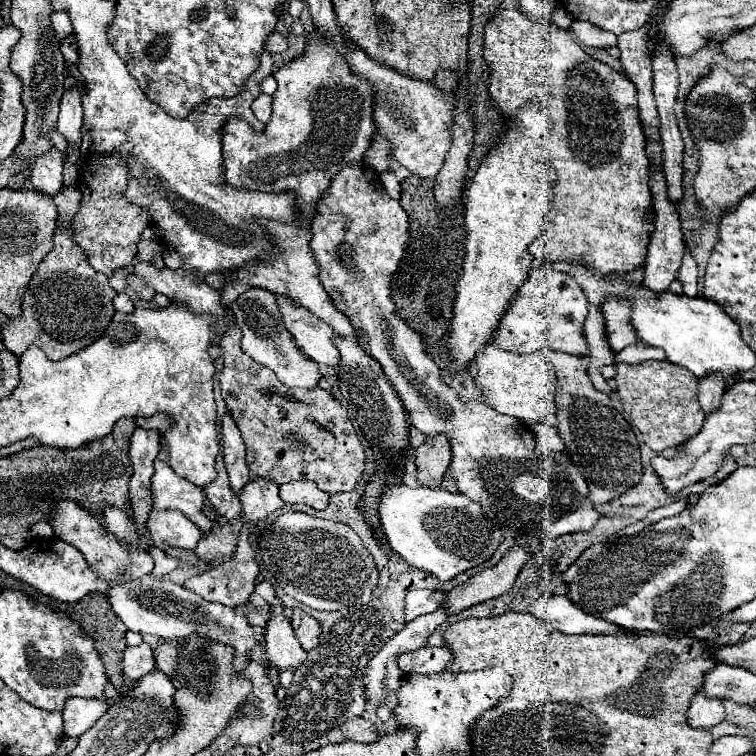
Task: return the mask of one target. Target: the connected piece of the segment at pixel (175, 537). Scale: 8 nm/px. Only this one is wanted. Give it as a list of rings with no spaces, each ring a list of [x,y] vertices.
[[[152,509],[146,525],[150,531],[152,543],[160,549],[168,549],[168,547],[194,549],[198,545],[198,541],[202,539],[202,529],[198,525],[194,525],[180,511]]]

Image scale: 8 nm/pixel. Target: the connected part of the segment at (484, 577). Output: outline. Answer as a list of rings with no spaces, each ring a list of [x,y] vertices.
[[[522,547],[512,549],[496,567],[470,577],[466,583],[448,591],[444,609],[448,611],[448,615],[456,615],[476,603],[508,593],[516,581],[516,575],[528,559],[530,555]]]

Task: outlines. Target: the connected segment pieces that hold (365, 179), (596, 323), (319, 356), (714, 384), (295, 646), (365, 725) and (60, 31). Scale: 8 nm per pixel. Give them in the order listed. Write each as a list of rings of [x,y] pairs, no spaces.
[[[354,161],[342,167],[332,177],[324,197],[316,203],[316,213],[310,229],[310,247],[320,267],[320,281],[324,289],[332,297],[336,309],[346,313],[356,331],[364,333],[360,345],[382,365],[386,379],[404,401],[410,423],[426,437],[450,435],[450,449],[454,457],[450,465],[450,475],[458,483],[458,491],[468,499],[480,503],[486,517],[492,517],[498,527],[518,533],[520,537],[534,537],[536,531],[546,537],[590,531],[600,519],[600,513],[590,503],[588,483],[586,479],[582,479],[578,467],[574,463],[566,463],[566,453],[536,455],[534,433],[530,427],[526,427],[526,423],[518,423],[518,419],[510,419],[508,415],[502,415],[480,401],[462,401],[458,393],[442,381],[440,367],[426,355],[420,335],[396,317],[394,303],[390,299],[390,279],[398,269],[398,263],[404,255],[404,245],[408,241],[408,215],[404,213],[400,201],[384,193],[378,173],[362,161]]]
[[[590,305],[590,313],[588,313],[588,319],[586,319],[586,325],[584,325],[584,333],[586,333],[586,339],[588,339],[588,345],[590,345],[590,363],[588,363],[588,375],[594,383],[594,387],[602,393],[606,393],[608,397],[614,397],[614,389],[608,387],[606,379],[600,375],[600,365],[608,365],[608,363],[614,363],[616,359],[616,353],[614,349],[610,349],[610,343],[606,339],[606,331],[604,331],[604,313],[600,307],[594,307]]]
[[[286,295],[276,299],[278,299],[284,325],[292,333],[296,345],[316,363],[336,367],[338,349],[332,343],[332,339],[336,337],[332,327],[318,321],[318,317],[310,315],[310,311],[302,311],[302,307],[294,307],[294,303],[286,299]]]
[[[708,375],[704,379],[700,379],[700,393],[698,393],[698,401],[704,409],[704,413],[714,413],[720,407],[720,399],[724,395],[726,381],[720,375]]]
[[[272,613],[266,625],[266,659],[278,667],[278,671],[298,669],[300,663],[306,661],[306,651],[298,643],[286,615]]]
[[[362,717],[348,719],[340,727],[342,727],[344,737],[350,741],[356,741],[356,743],[374,743],[374,739],[378,739],[378,735],[380,735],[378,727]]]
[[[64,11],[52,13],[50,21],[52,21],[52,27],[54,27],[54,33],[56,33],[58,41],[62,41],[66,35],[72,33],[72,23],[70,23],[70,19],[68,19],[68,15]]]

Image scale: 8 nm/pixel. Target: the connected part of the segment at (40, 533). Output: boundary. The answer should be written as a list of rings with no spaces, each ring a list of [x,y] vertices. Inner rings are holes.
[[[40,521],[35,523],[31,528],[30,532],[34,538],[42,539],[53,539],[55,538],[54,530],[49,523],[45,521]]]

